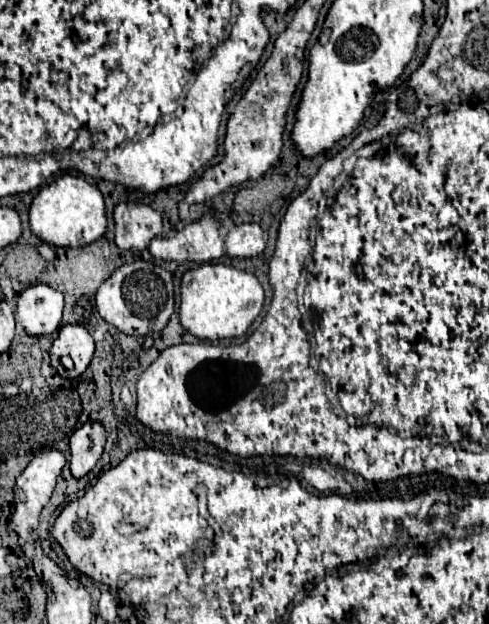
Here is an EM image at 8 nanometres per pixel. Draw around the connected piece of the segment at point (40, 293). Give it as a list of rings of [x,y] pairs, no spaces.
[[[39,283],[27,287],[17,299],[17,317],[29,335],[51,335],[61,325],[63,293]]]

